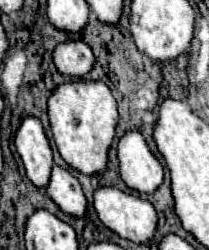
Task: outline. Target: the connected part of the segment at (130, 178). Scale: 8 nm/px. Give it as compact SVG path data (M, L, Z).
M126 132L120 138L118 160L124 184L140 194L154 194L164 180L164 168L140 132Z

